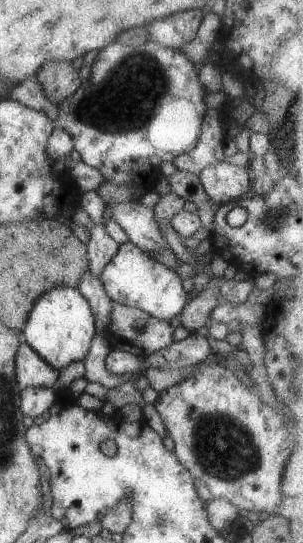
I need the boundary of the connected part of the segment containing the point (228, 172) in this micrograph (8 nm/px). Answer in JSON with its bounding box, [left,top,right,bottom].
[198,160,254,206]

